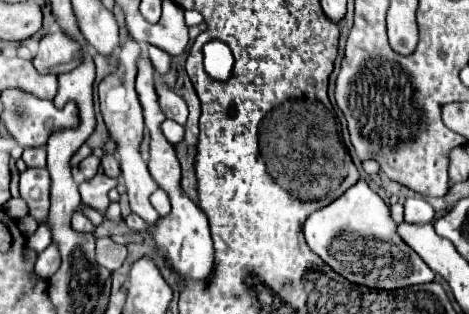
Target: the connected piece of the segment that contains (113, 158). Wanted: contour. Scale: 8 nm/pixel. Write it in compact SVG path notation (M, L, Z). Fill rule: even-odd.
M103 154L103 158L101 158L101 168L103 168L103 172L105 172L107 176L111 176L111 178L121 176L121 168L119 168L119 158L117 158L117 154Z

